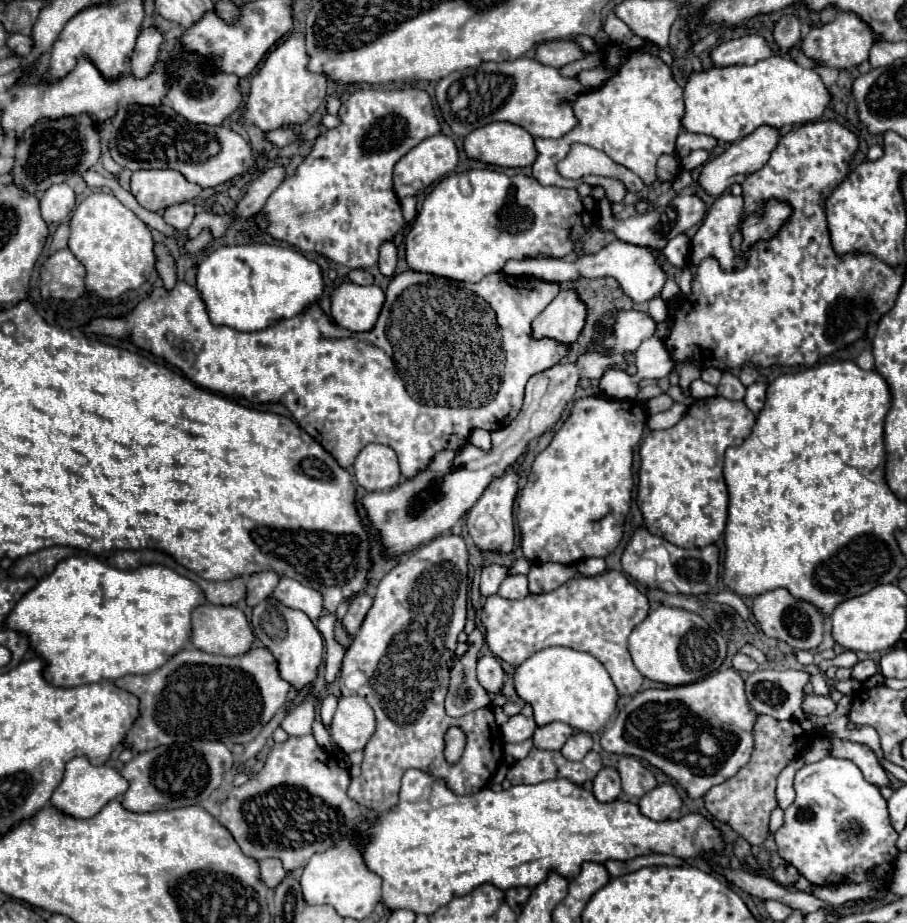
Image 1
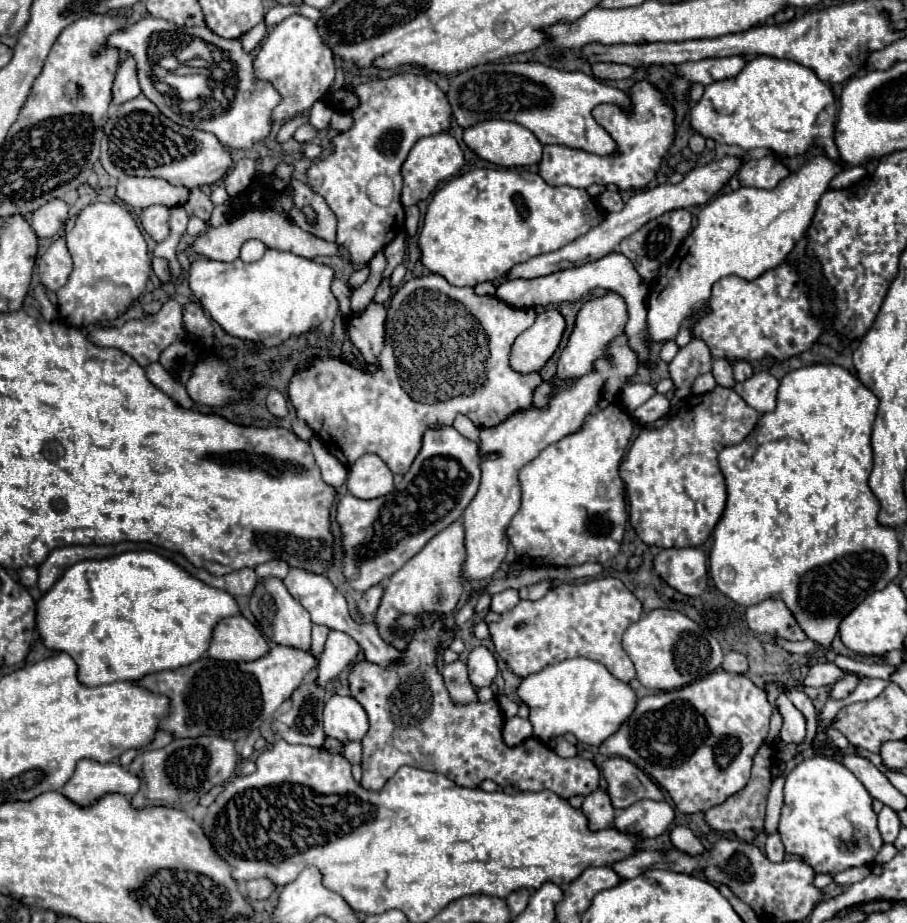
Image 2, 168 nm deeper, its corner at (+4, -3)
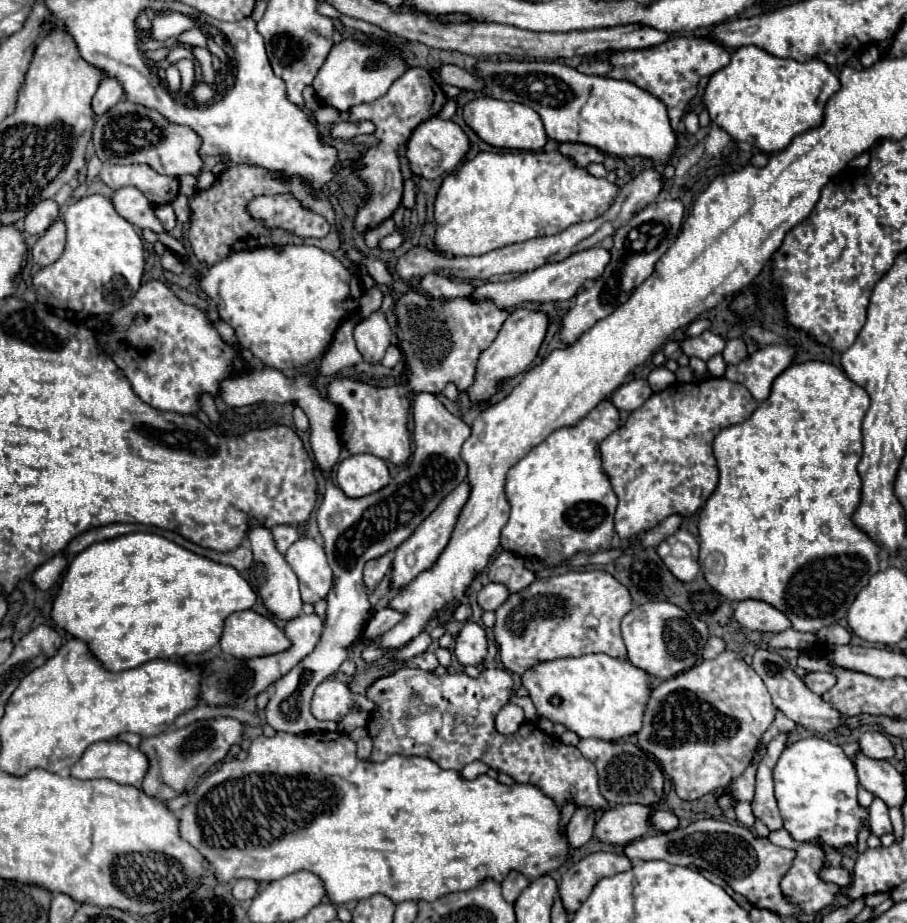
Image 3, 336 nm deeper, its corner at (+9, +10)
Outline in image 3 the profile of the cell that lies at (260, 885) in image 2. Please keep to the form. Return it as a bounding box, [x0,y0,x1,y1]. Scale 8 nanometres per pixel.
[233,878,257,900]

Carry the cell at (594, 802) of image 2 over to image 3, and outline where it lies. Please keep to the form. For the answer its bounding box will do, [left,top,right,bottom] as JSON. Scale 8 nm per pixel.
[567,806,597,848]

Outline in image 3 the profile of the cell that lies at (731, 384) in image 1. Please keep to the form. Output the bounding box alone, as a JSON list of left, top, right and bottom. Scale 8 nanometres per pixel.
[681,330,725,362]

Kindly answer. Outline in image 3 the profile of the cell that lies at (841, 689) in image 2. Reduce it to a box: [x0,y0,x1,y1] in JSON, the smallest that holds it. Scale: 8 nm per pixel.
[805,672,837,694]

